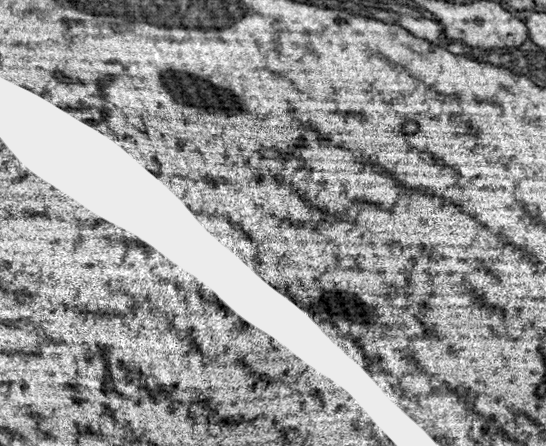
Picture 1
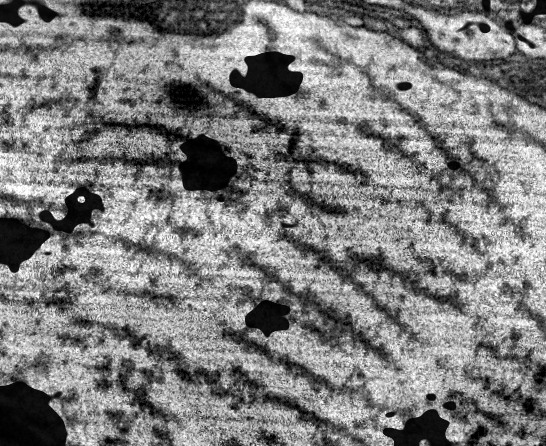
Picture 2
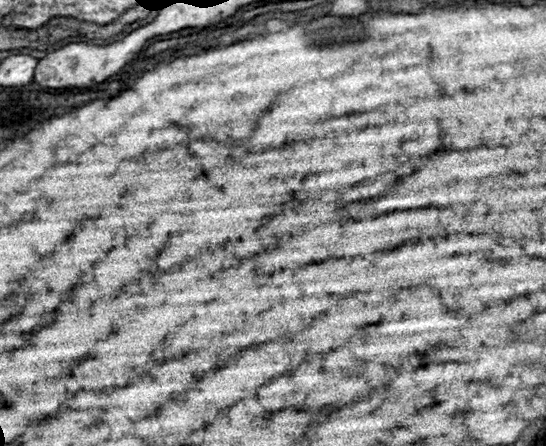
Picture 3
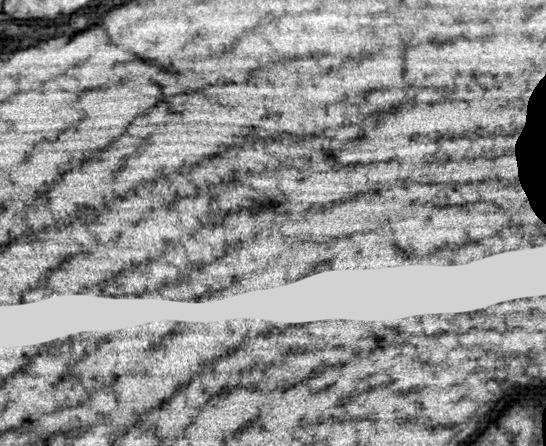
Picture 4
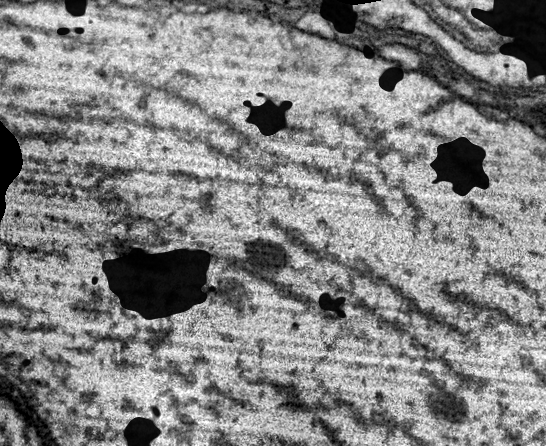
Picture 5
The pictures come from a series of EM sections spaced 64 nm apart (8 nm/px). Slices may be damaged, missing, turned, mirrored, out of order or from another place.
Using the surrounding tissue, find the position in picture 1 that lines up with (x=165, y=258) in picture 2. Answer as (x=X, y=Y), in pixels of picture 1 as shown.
(x=146, y=277)

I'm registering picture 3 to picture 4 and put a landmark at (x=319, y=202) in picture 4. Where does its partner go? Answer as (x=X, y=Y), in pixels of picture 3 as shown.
(x=361, y=254)

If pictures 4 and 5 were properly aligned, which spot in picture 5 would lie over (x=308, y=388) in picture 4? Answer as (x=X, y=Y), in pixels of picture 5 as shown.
(x=217, y=404)

